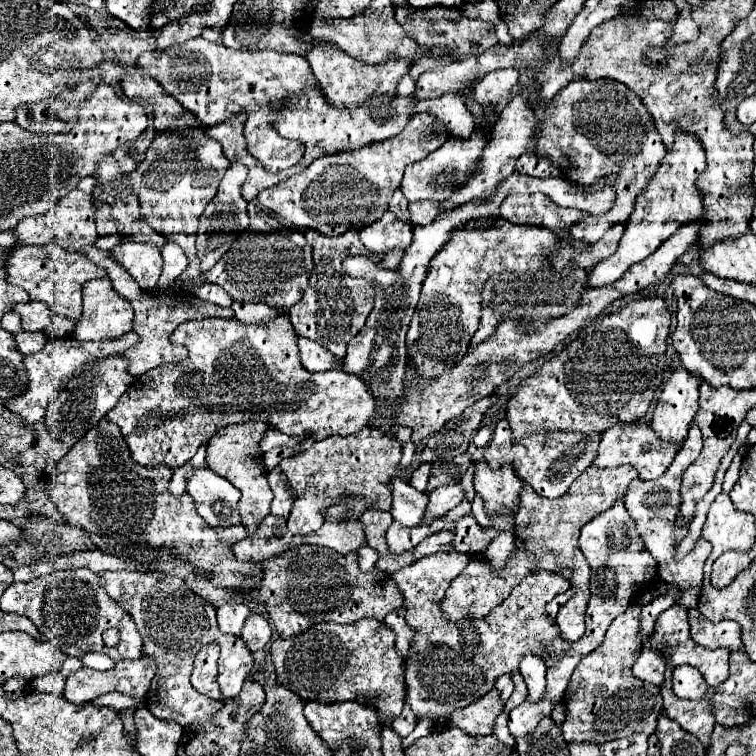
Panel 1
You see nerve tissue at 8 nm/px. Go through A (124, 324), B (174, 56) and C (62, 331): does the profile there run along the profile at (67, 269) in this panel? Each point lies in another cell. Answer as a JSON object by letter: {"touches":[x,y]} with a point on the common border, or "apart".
{"A":{"touches":[81,294]},"B":"apart","C":{"touches":[65,317]}}

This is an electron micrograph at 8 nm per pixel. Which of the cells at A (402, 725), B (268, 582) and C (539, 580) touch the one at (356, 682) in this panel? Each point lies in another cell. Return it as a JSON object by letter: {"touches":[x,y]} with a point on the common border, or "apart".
{"A":{"touches":[391,717]},"B":{"touches":[332,621]},"C":{"touches":[404,681]}}

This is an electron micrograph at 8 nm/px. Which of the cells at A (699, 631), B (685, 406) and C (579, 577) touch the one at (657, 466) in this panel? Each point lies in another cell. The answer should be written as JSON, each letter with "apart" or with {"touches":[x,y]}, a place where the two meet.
{"A":"apart","B":{"touches":[662,439]},"C":{"touches":[617,466]}}

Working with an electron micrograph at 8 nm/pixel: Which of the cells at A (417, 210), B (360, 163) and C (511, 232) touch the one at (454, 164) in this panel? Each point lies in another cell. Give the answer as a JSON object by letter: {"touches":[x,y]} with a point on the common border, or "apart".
{"A":{"touches":[426,199]},"B":{"touches":[420,159]},"C":"apart"}

